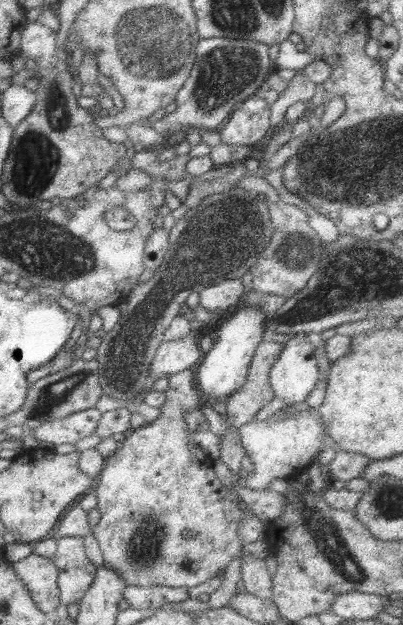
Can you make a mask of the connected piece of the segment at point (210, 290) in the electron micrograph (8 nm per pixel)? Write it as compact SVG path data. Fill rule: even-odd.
M245 278L221 280L219 285L212 285L199 294L199 306L208 309L209 313L227 311L241 304L248 289Z

